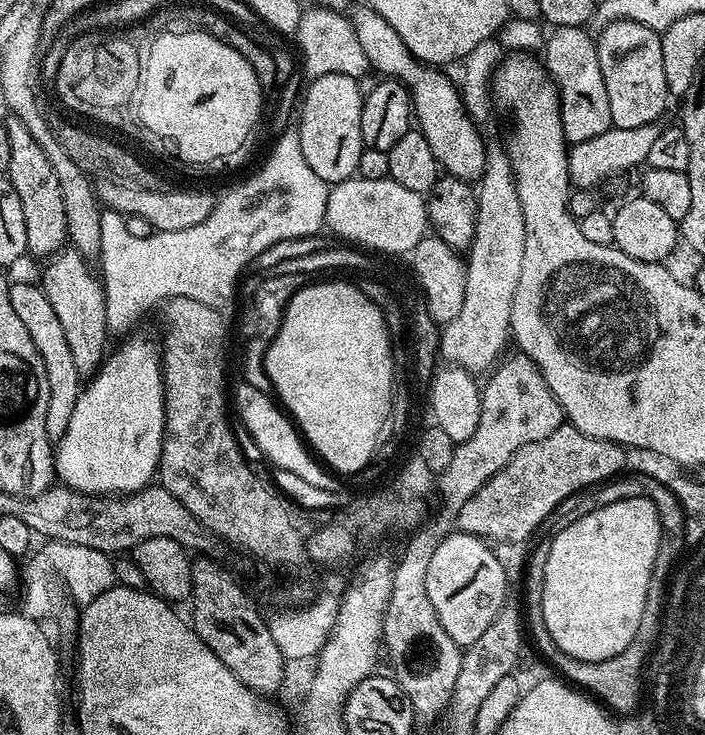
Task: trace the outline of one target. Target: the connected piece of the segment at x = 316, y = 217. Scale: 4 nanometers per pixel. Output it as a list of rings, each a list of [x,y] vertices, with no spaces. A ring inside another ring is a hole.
[[[290,126],[287,135],[277,135],[274,142],[276,145],[273,146],[268,161],[249,180],[244,180],[237,188],[230,189],[224,197],[221,195],[208,217],[190,226],[190,230],[153,231],[152,235],[146,238],[134,238],[134,234],[126,230],[126,222],[120,213],[101,211],[102,246],[98,263],[106,298],[106,326],[113,337],[123,337],[129,331],[127,328],[151,304],[159,305],[175,296],[194,298],[194,302],[203,302],[211,308],[223,309],[224,304],[230,303],[236,292],[236,279],[243,274],[244,267],[251,260],[258,259],[267,248],[272,248],[283,240],[300,240],[303,236],[312,236],[319,228],[325,227],[324,214],[330,188],[306,163],[299,131]]]

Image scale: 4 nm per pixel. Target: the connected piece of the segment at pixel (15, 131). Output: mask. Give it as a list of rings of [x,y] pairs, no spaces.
[[[15,118],[9,119],[6,127],[10,138],[10,166],[6,175],[18,194],[18,202],[22,202],[22,218],[26,222],[28,252],[31,255],[48,258],[61,251],[68,239],[65,207],[57,175],[54,174],[46,154],[42,152],[42,147],[38,146],[38,142],[34,140],[22,121]]]

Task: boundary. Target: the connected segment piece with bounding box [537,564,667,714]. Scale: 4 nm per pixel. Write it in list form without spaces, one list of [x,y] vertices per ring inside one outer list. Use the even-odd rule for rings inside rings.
[[[658,564],[647,587],[646,606],[643,607],[642,619],[639,623],[639,626],[642,627],[642,632],[638,632],[630,646],[622,654],[615,655],[614,658],[603,659],[602,662],[586,663],[580,659],[570,658],[564,651],[558,650],[556,643],[552,639],[548,641],[548,646],[537,647],[537,651],[544,658],[548,658],[562,672],[560,674],[569,683],[594,695],[609,709],[614,708],[622,712],[621,714],[631,713],[639,705],[641,700],[641,694],[636,690],[638,688],[640,660],[642,660],[642,654],[644,654],[644,650],[646,650],[646,646],[648,646],[648,642],[652,638],[654,620],[656,620],[656,614],[658,614],[658,608],[660,608],[662,589],[666,586],[666,577],[661,574],[660,564]]]

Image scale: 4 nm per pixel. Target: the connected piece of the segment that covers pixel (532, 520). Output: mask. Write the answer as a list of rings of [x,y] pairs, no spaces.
[[[562,423],[550,438],[542,438],[542,442],[530,442],[530,446],[522,446],[490,482],[486,482],[462,506],[456,514],[455,527],[459,531],[477,536],[485,542],[497,540],[500,544],[520,544],[531,537],[547,516],[564,500],[574,493],[584,489],[591,489],[601,482],[607,482],[619,477],[625,471],[624,455],[626,449],[622,444],[615,444],[609,440],[595,440],[582,434],[570,423]]]

